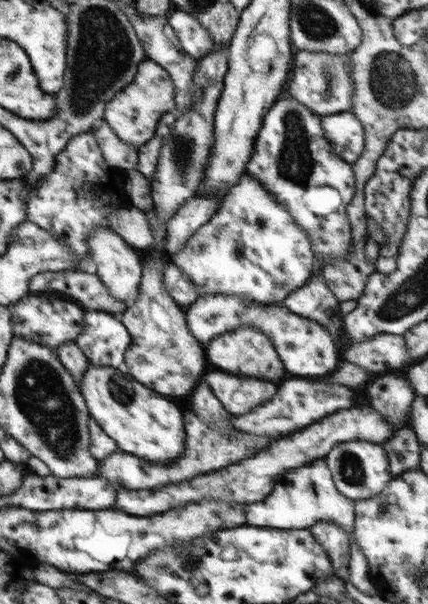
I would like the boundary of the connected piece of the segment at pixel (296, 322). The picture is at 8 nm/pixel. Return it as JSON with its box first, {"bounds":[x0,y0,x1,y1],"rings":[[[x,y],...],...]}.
{"bounds":[184,294,342,378],"rings":[[[202,294],[188,309],[184,309],[188,329],[204,346],[218,335],[238,326],[254,326],[262,330],[275,346],[283,367],[288,373],[320,378],[336,371],[342,363],[339,344],[334,335],[323,327],[318,320],[308,319],[292,312],[286,305],[279,303],[258,303],[242,296],[224,294]]]}

